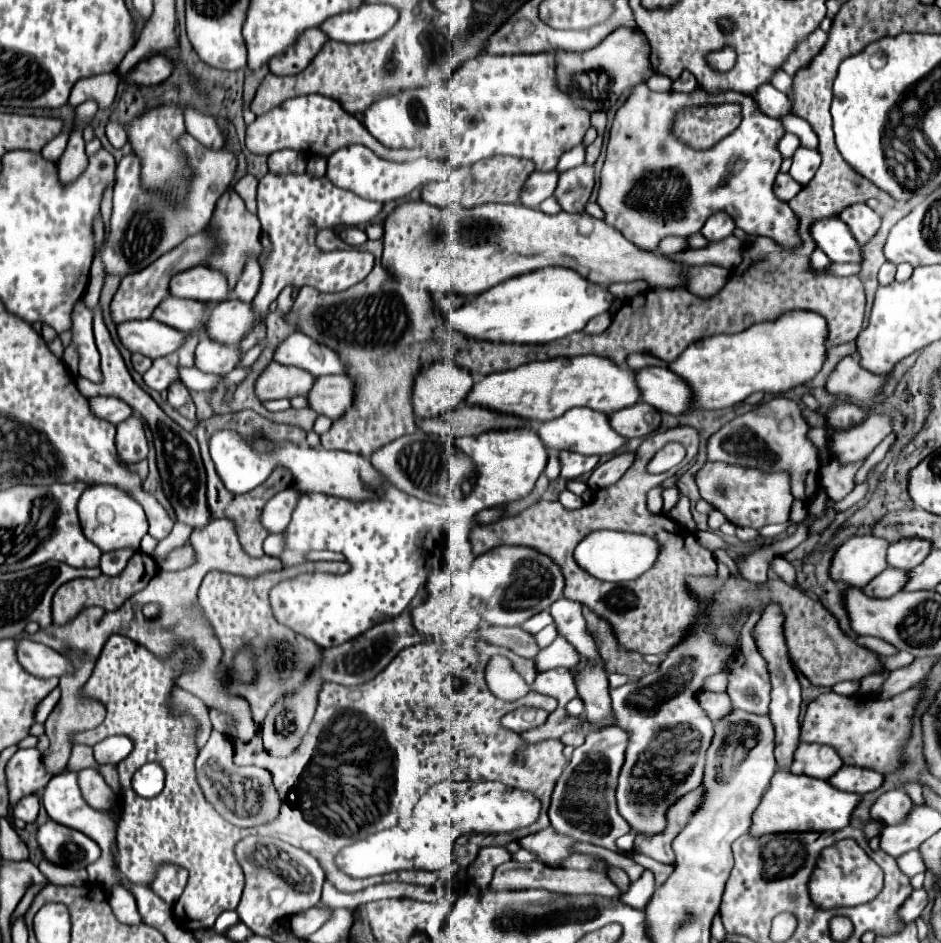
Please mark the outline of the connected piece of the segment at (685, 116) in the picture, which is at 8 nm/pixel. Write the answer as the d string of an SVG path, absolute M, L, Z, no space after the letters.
M738 105L686 107L676 111L672 133L692 149L708 149L732 133L742 121Z

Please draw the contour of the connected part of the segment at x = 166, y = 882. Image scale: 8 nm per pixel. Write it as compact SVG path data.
M162 867L162 871L158 871L158 879L150 887L168 905L174 905L184 891L186 879L188 879L186 869L182 869L182 867Z

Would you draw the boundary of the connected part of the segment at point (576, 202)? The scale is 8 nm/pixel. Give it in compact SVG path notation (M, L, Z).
M580 165L566 173L560 173L554 197L558 199L564 211L584 213L592 187L594 187L594 167Z

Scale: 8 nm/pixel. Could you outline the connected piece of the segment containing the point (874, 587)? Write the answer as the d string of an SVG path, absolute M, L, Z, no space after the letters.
M888 567L882 575L878 575L878 579L874 579L874 583L868 583L864 591L866 595L874 595L874 597L892 597L906 587L908 577L910 577L908 571Z

